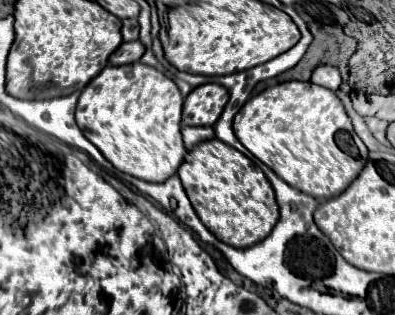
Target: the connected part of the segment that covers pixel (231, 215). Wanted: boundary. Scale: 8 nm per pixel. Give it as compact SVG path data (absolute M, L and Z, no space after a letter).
M220 139L202 141L192 151L188 151L184 163L178 169L178 177L200 221L222 243L232 247L250 247L266 239L278 221L274 189L262 169L240 151L224 145Z

